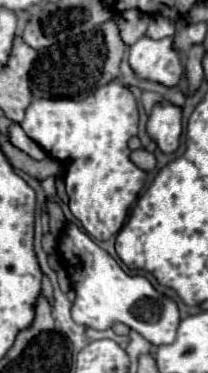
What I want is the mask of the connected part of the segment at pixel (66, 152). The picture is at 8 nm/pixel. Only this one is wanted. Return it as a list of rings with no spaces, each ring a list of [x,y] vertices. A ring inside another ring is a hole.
[[[115,80],[81,102],[33,100],[21,126],[53,158],[69,160],[65,174],[69,208],[85,232],[99,242],[117,234],[147,178],[129,160],[127,140],[137,134],[139,126],[139,112],[131,90]]]

